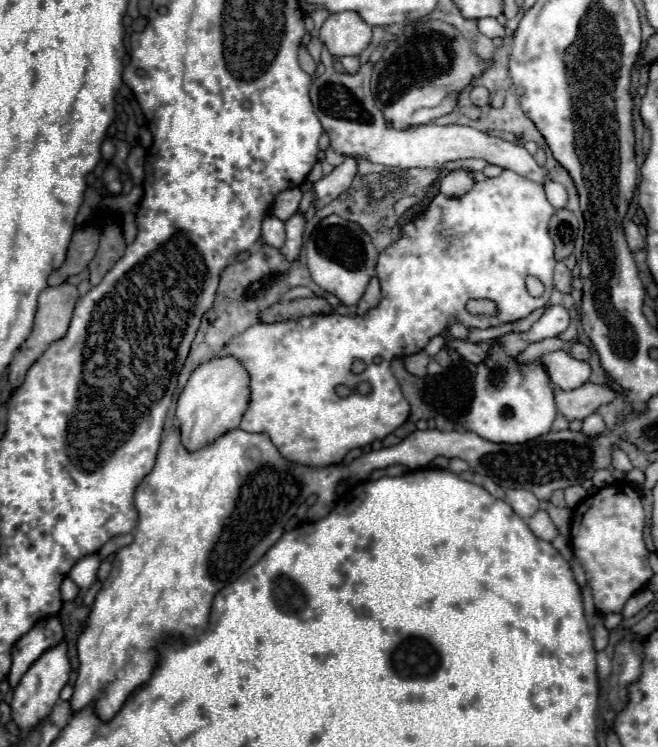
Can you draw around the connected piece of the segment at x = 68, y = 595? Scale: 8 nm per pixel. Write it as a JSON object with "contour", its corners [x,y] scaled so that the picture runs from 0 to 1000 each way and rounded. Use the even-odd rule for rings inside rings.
{"contour":[[[103,772],[97,775],[97,780],[94,780],[94,805],[112,805],[116,799],[119,799],[119,794],[122,794],[122,788],[119,788],[119,783],[116,780],[109,780]]]}

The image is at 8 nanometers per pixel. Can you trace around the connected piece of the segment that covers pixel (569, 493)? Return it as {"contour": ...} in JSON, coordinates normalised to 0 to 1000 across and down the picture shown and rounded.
{"contour":[[[869,649],[869,652],[863,652],[857,660],[860,660],[860,676],[863,676],[866,681],[872,681],[875,676],[881,676],[881,673],[891,668],[891,663],[894,663],[884,649]]]}

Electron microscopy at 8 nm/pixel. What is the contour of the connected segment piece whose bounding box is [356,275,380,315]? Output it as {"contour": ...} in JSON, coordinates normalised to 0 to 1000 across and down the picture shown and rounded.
{"contour":[[[565,368],[565,371],[562,371],[562,376],[559,376],[559,382],[556,382],[553,398],[550,398],[550,400],[547,400],[547,406],[544,406],[541,419],[544,419],[544,422],[550,422],[556,414],[568,411],[574,403],[578,403],[578,382],[574,382],[571,368]]]}

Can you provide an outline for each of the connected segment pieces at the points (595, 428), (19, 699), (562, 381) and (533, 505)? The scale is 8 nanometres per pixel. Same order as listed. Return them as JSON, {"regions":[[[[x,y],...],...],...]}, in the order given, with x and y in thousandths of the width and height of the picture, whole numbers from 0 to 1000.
{"regions":[[[[900,553],[900,556],[894,556],[891,561],[888,561],[888,572],[884,572],[884,577],[891,580],[891,582],[909,582],[912,577],[918,577],[921,572],[918,572],[918,564],[915,564],[915,558],[909,556],[909,553]]],[[[91,861],[79,869],[73,869],[43,898],[40,904],[30,909],[30,917],[21,922],[21,936],[15,941],[18,946],[18,965],[33,976],[33,979],[46,979],[52,973],[58,973],[58,968],[64,963],[70,963],[82,946],[82,941],[91,933],[94,920],[103,914],[106,906],[106,885],[100,880],[100,863]]],[[[860,470],[833,473],[821,483],[830,489],[839,515],[848,521],[857,521],[857,523],[884,518],[900,499],[897,489],[891,483],[878,483],[869,475],[863,475]]],[[[796,655],[769,657],[769,673],[784,684],[784,689],[790,689],[796,695],[809,692],[821,681],[821,671],[815,668],[815,663],[809,663],[809,657],[796,657]]]]}

